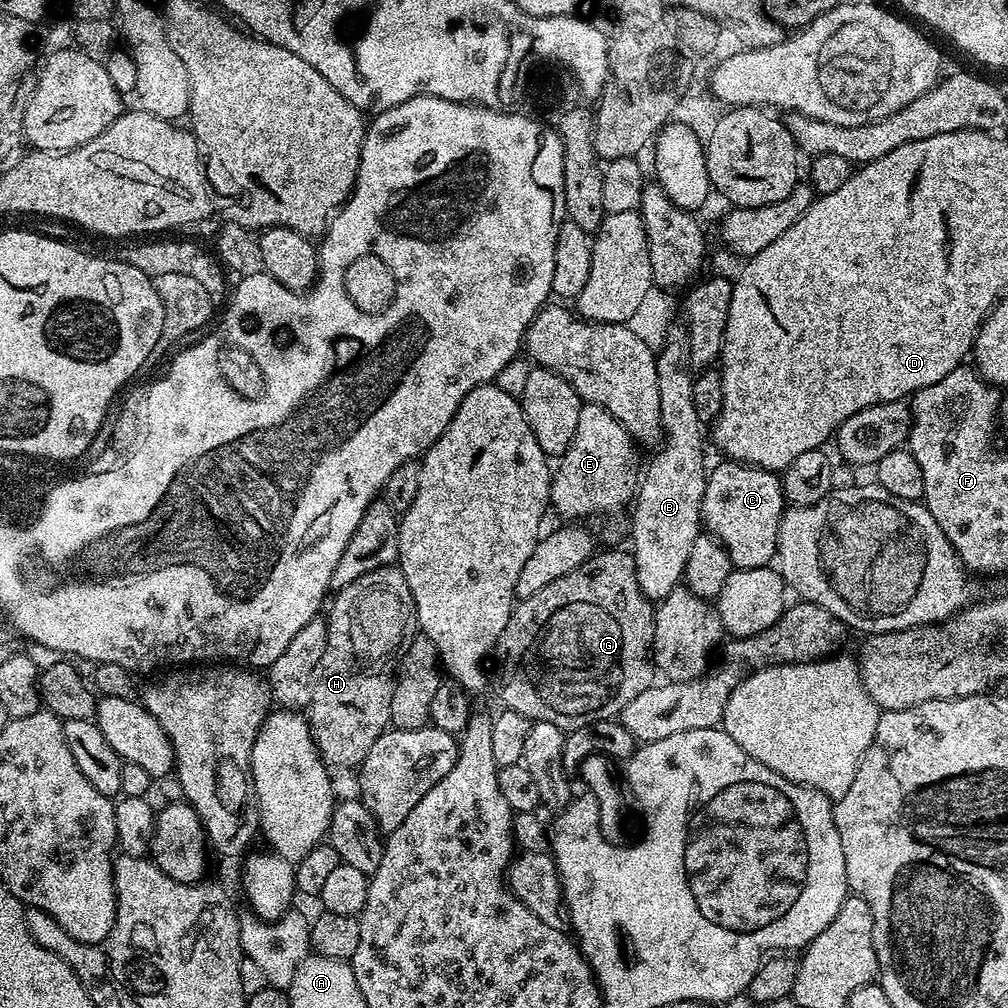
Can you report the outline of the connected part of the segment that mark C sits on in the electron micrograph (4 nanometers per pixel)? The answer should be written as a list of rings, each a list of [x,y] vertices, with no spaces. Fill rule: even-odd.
[[[725,459],[716,469],[707,473],[706,490],[702,494],[702,510],[700,519],[707,535],[716,537],[728,551],[732,559],[733,569],[766,568],[776,559],[776,543],[780,520],[784,517],[786,501],[781,477],[765,468],[757,468],[755,464],[741,464],[739,460]]]

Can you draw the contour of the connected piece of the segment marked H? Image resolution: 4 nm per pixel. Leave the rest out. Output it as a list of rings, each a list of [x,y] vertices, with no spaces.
[[[396,566],[370,570],[362,578],[339,589],[335,595],[331,597],[332,609],[329,610],[328,616],[326,615],[326,650],[318,666],[314,666],[306,719],[308,727],[312,729],[316,748],[325,764],[333,769],[355,769],[364,763],[366,754],[370,754],[370,746],[378,742],[383,732],[389,731],[392,722],[390,698],[396,669],[400,667],[400,660],[410,642],[414,642],[418,635],[416,607],[414,594],[410,594],[410,586],[406,586],[406,578]]]

